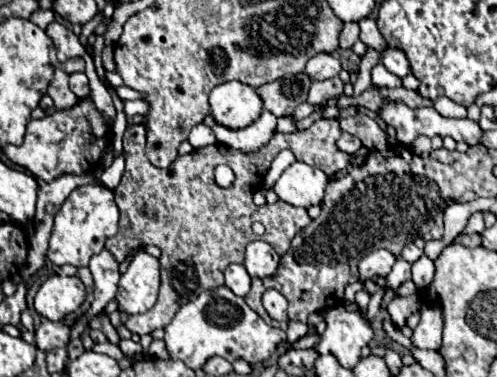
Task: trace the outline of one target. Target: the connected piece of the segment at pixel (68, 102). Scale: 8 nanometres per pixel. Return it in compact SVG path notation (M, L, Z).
M58 69L54 73L54 79L50 81L50 87L48 87L48 95L52 97L54 107L60 111L74 107L78 103L78 97L68 87L68 75L62 69Z

